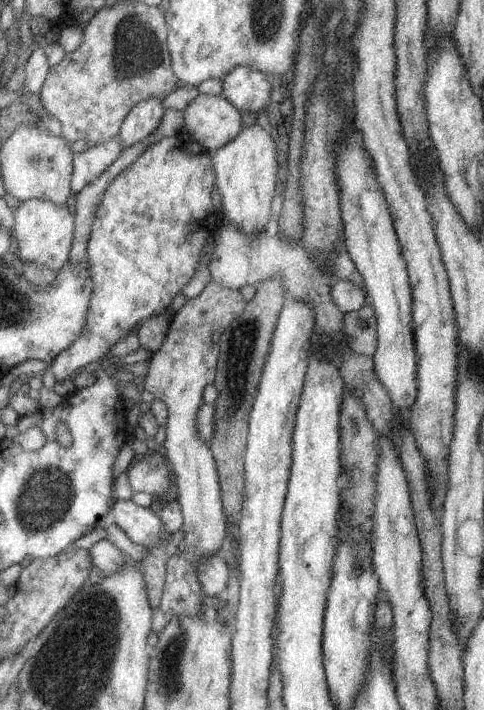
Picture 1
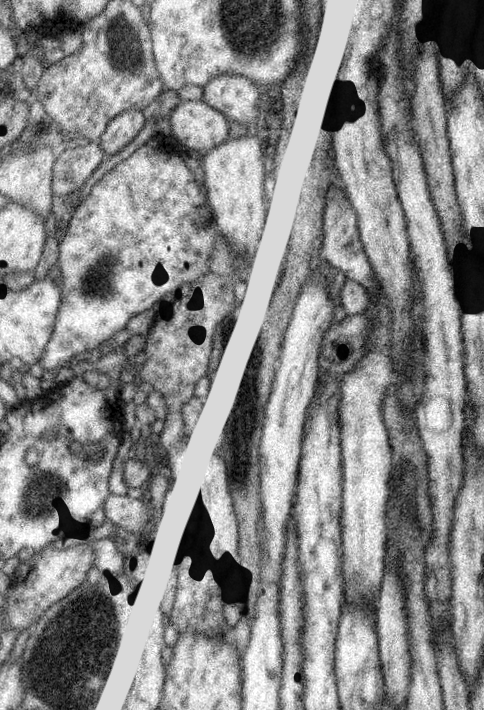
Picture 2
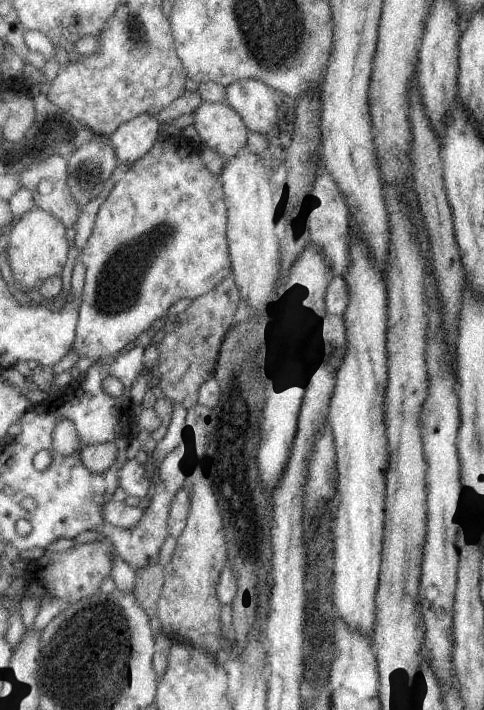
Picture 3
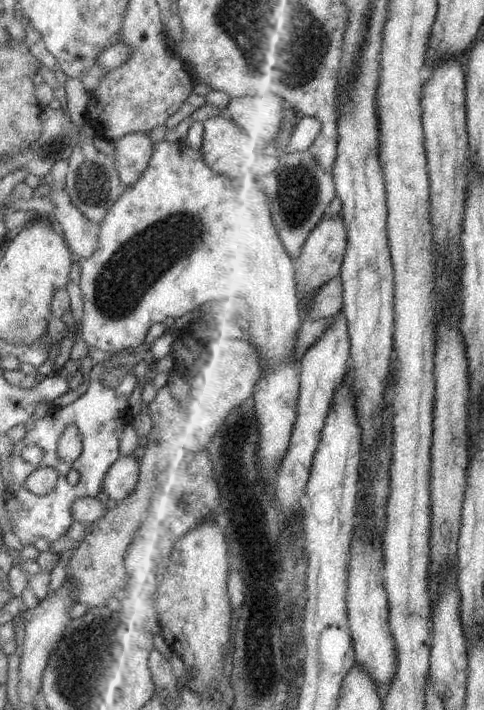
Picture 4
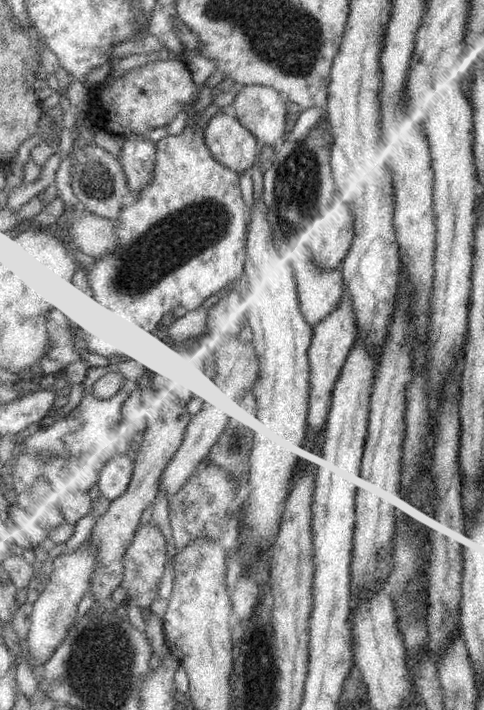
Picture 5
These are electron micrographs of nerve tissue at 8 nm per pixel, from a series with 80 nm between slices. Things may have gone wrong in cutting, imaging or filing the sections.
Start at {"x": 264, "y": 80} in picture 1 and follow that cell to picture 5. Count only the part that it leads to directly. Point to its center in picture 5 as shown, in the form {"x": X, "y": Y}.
{"x": 262, "y": 112}

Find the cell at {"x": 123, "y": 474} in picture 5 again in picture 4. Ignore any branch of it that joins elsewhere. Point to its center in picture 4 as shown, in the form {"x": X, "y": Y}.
{"x": 119, "y": 481}

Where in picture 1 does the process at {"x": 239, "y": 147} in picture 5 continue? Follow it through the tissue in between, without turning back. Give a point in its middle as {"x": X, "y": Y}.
{"x": 211, "y": 120}

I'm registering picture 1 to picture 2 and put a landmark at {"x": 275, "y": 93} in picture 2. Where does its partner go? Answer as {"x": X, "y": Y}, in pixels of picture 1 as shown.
{"x": 287, "y": 94}

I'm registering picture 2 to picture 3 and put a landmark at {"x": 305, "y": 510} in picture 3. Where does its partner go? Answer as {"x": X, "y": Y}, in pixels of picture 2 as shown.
{"x": 311, "y": 514}

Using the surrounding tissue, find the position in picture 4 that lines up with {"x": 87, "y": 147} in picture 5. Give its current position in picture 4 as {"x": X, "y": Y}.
{"x": 89, "y": 154}

